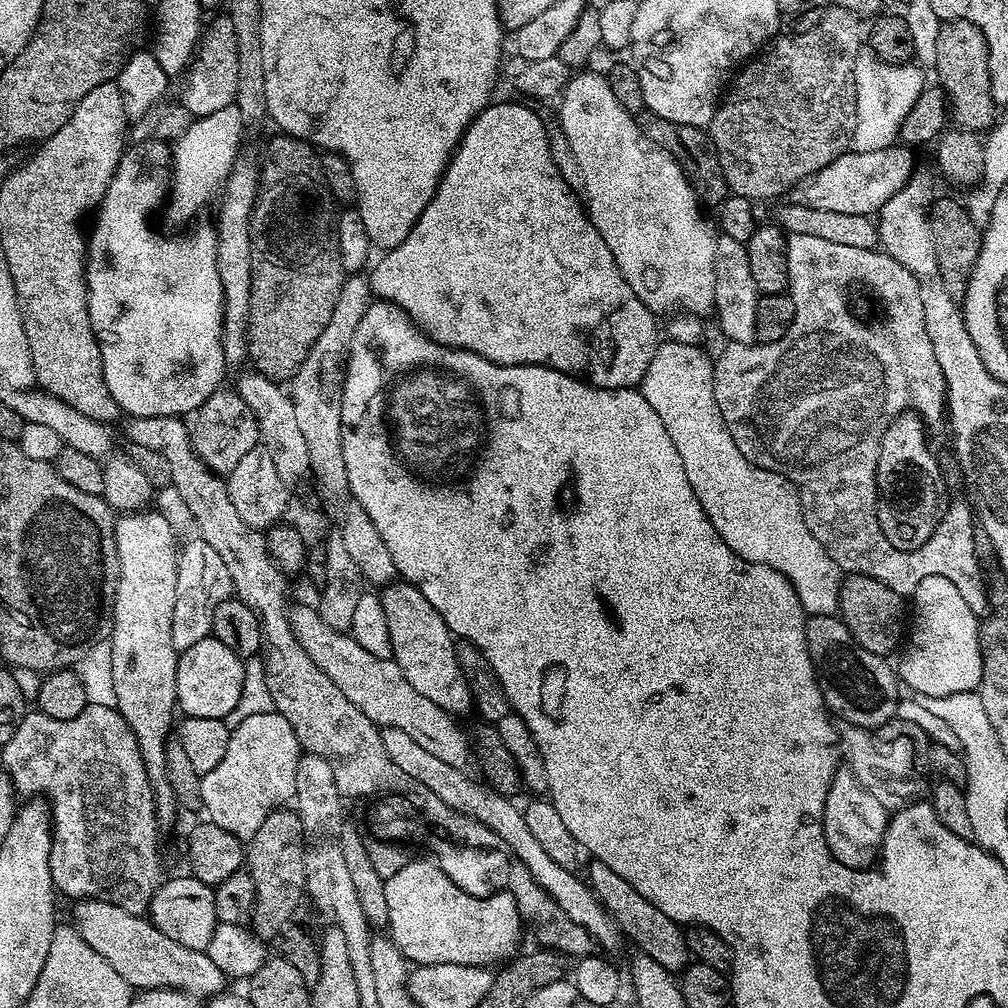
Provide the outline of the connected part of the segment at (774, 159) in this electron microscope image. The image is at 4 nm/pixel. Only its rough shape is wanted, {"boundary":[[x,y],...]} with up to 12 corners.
{"boundary":[[828,6],[735,73],[710,139],[733,196],[851,145],[861,17]]}

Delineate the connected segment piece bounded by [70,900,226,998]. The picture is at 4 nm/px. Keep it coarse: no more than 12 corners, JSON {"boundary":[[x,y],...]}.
{"boundary":[[81,900],[70,920],[129,988],[225,991],[207,951],[151,919]]}

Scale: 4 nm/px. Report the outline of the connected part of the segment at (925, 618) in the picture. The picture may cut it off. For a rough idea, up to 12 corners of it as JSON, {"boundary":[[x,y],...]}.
{"boundary":[[950,578],[910,594],[903,687],[979,689],[978,614]]}

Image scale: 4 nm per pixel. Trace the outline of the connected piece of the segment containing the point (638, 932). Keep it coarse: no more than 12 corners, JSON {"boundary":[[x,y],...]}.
{"boundary":[[606,862],[586,883],[627,939],[667,972],[690,960],[685,929]]}

